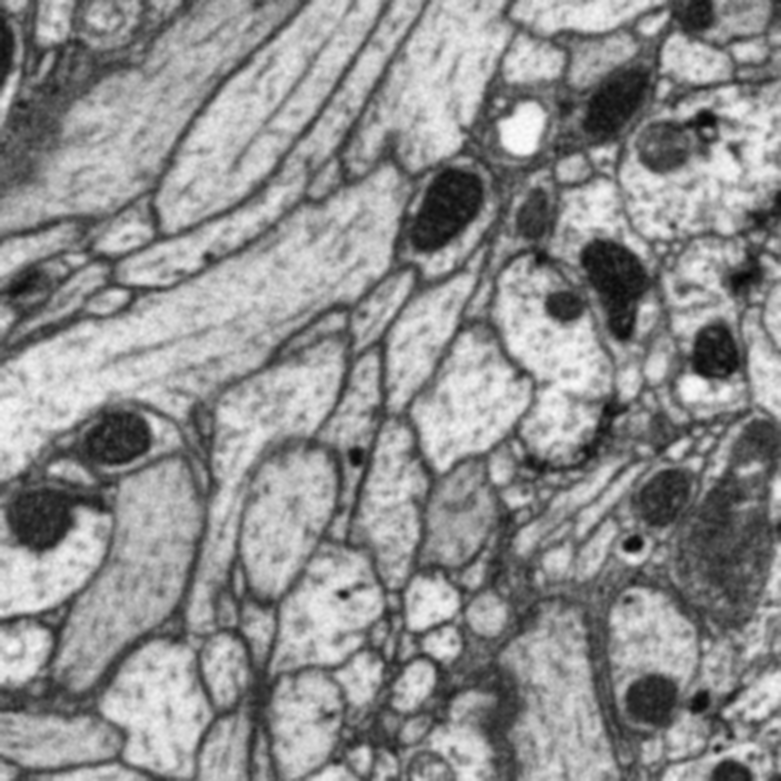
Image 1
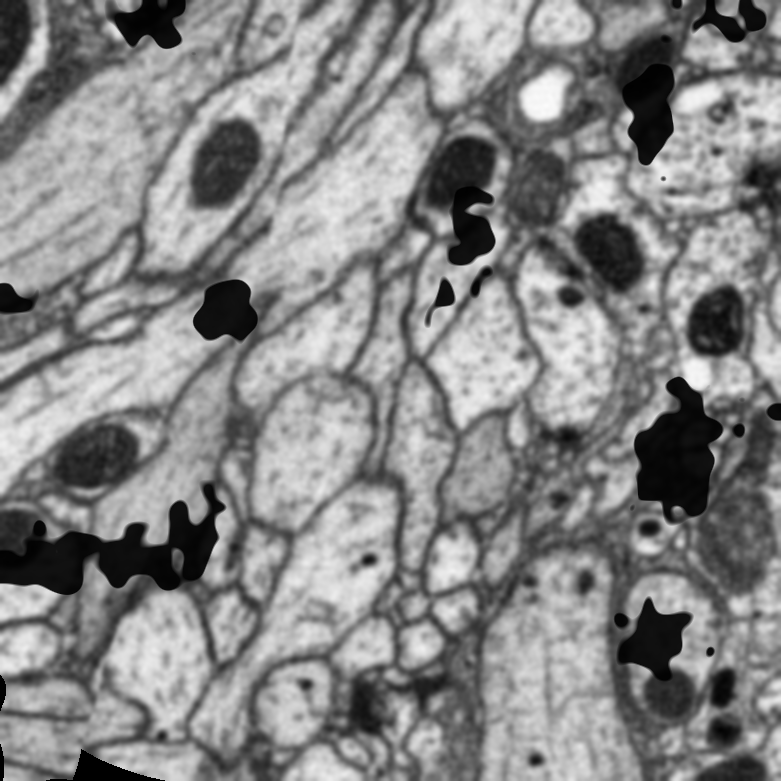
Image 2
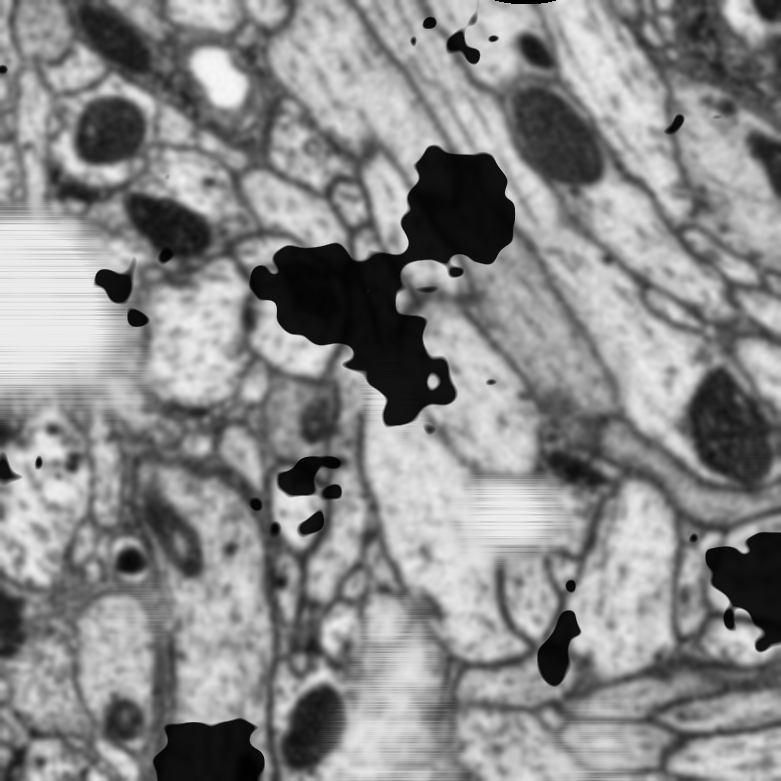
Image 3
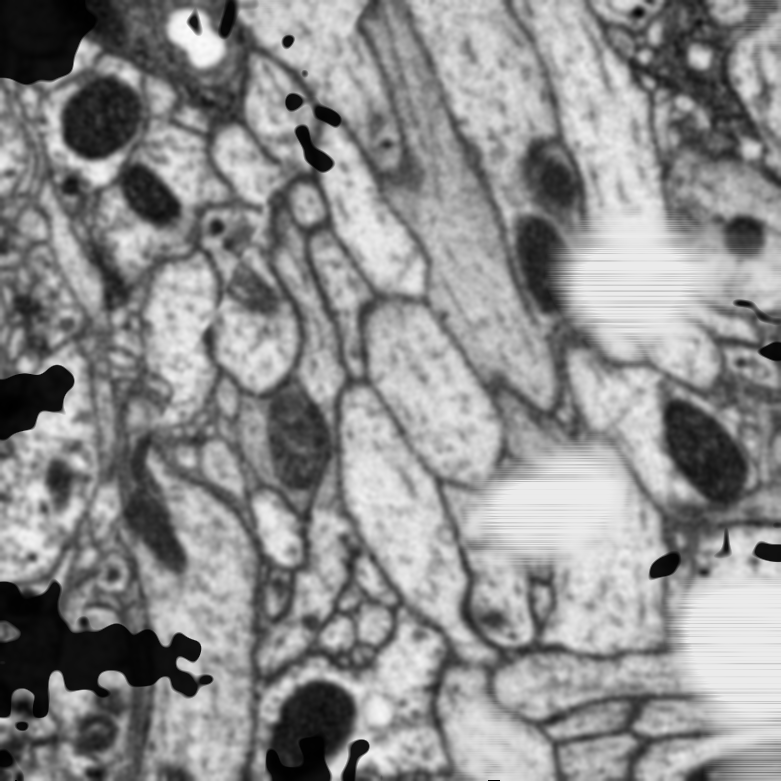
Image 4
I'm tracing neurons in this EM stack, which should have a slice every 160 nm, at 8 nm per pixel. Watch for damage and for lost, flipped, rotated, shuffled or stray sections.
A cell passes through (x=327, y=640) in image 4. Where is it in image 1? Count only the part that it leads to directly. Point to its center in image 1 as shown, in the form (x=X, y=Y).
(x=417, y=681)

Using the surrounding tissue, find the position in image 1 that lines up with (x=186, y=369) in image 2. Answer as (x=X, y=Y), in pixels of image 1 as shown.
(x=187, y=354)

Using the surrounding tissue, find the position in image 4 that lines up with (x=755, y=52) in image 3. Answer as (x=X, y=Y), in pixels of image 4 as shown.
(x=741, y=64)

